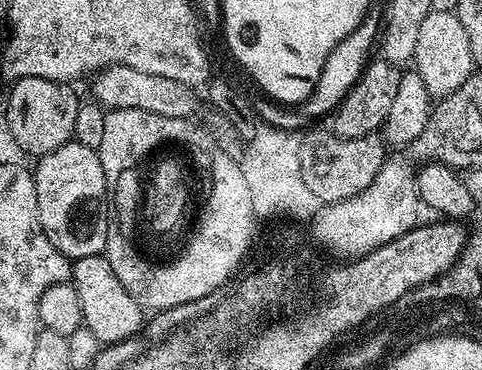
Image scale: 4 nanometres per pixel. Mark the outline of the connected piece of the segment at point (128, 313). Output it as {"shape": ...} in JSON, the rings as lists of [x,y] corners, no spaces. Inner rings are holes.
{"shape":[[[106,254],[74,260],[70,282],[74,283],[77,298],[81,301],[83,326],[91,330],[93,337],[97,337],[100,344],[110,345],[125,341],[144,327],[144,308],[125,289],[125,285],[117,281],[117,273],[113,273],[113,265],[109,265]]]}

